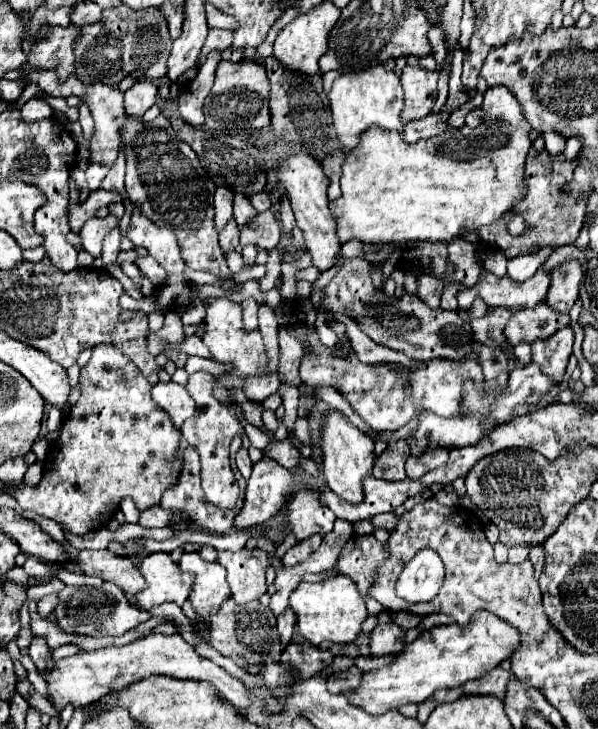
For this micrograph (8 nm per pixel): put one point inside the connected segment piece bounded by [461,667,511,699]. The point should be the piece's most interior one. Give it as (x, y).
(494, 683)

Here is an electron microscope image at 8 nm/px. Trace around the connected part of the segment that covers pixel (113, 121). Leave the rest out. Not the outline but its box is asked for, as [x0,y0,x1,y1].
[20,71,123,169]

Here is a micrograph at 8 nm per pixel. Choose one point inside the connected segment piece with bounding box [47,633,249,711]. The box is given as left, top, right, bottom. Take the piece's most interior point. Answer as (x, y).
(80, 679)

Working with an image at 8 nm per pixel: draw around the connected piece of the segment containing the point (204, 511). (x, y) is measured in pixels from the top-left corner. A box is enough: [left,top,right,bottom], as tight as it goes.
[161,447,246,535]

